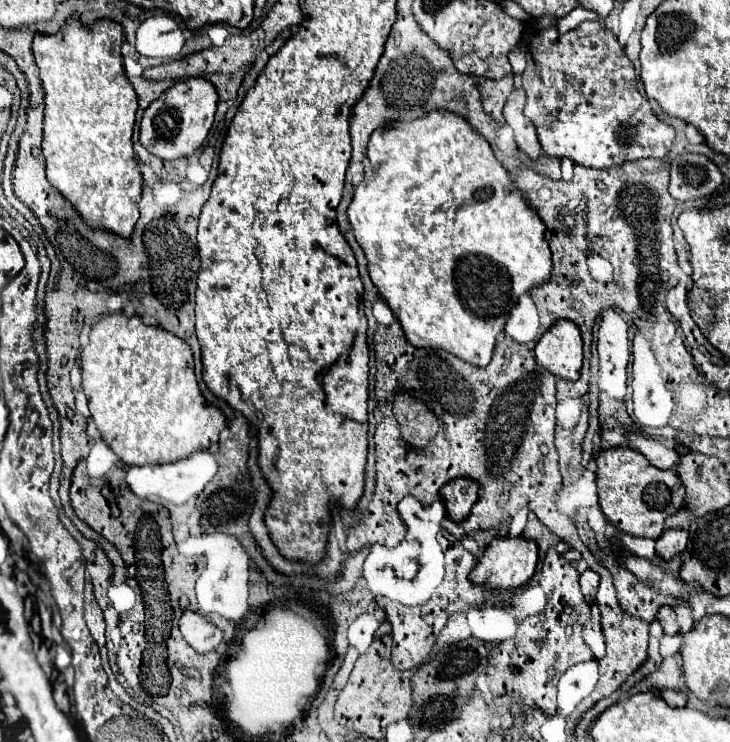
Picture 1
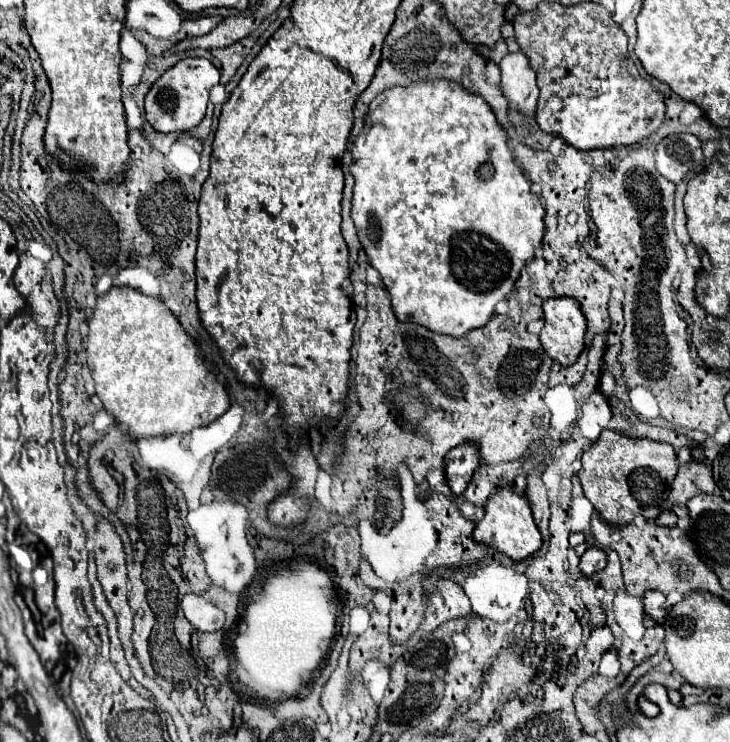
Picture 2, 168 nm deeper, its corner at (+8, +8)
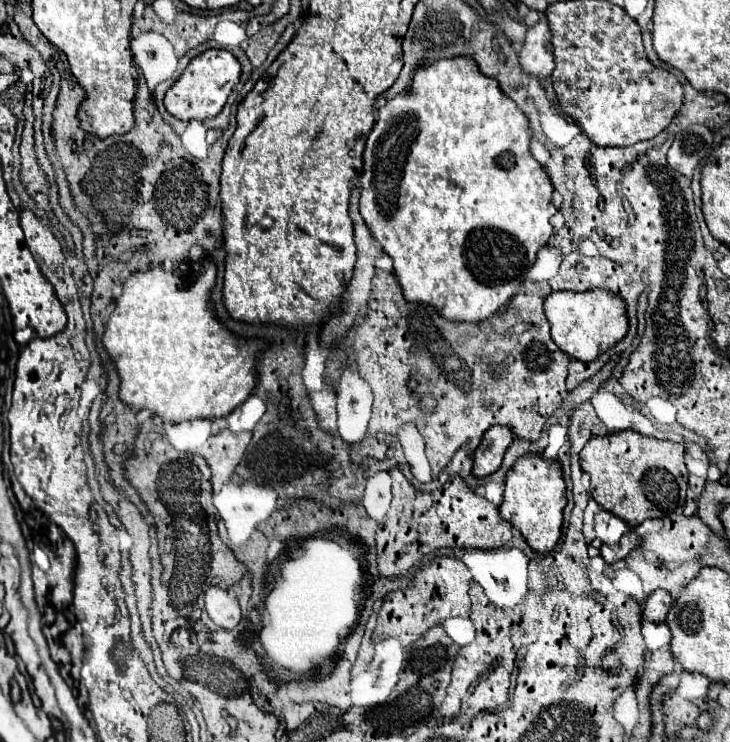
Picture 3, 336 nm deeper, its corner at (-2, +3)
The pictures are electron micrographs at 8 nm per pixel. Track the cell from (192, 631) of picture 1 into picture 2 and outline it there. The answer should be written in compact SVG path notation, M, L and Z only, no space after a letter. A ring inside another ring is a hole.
M187 593L181 601L181 609L191 621L191 625L205 633L219 631L225 623L225 613L217 605L213 605L205 595Z

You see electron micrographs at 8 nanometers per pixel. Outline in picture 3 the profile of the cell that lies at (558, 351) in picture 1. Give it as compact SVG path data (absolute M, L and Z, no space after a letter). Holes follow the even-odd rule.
M605 290L587 292L553 292L545 300L545 316L551 324L551 338L573 360L593 362L599 354L615 346L627 332L625 306L615 294Z

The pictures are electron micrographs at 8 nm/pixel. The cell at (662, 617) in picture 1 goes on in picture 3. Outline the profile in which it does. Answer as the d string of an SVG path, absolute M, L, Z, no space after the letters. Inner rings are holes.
M655 590L645 602L643 618L649 622L665 622L667 614L671 610L671 604L673 604L673 600L665 590Z

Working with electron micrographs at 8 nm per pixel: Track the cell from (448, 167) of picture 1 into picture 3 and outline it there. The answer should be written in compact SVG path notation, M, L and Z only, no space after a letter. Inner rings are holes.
M453 58L453 60L439 60L429 62L427 66L421 66L415 70L411 88L401 94L397 94L393 100L389 100L383 108L377 112L377 122L367 138L365 152L363 152L363 172L357 178L357 186L361 190L361 216L375 236L375 240L381 244L383 252L391 256L395 266L395 276L403 288L403 296L407 302L419 302L433 306L445 320L451 322L481 322L491 318L521 286L527 272L535 264L537 252L547 246L549 238L553 236L551 218L557 212L551 204L553 186L543 170L539 166L531 152L529 152L529 122L525 114L507 98L501 94L499 84L487 76L481 76L475 62L471 58Z

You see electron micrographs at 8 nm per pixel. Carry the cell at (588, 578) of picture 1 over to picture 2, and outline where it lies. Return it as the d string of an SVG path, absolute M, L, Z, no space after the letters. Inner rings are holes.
M589 547L581 557L581 569L587 577L591 577L595 571L601 571L605 565L607 565L607 553L599 547Z

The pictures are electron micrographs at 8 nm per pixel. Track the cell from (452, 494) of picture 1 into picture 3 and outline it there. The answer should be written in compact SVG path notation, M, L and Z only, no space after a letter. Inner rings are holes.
M495 426L483 434L481 444L473 452L473 476L487 478L491 476L503 460L507 446L511 444L511 430L503 430L503 426Z

